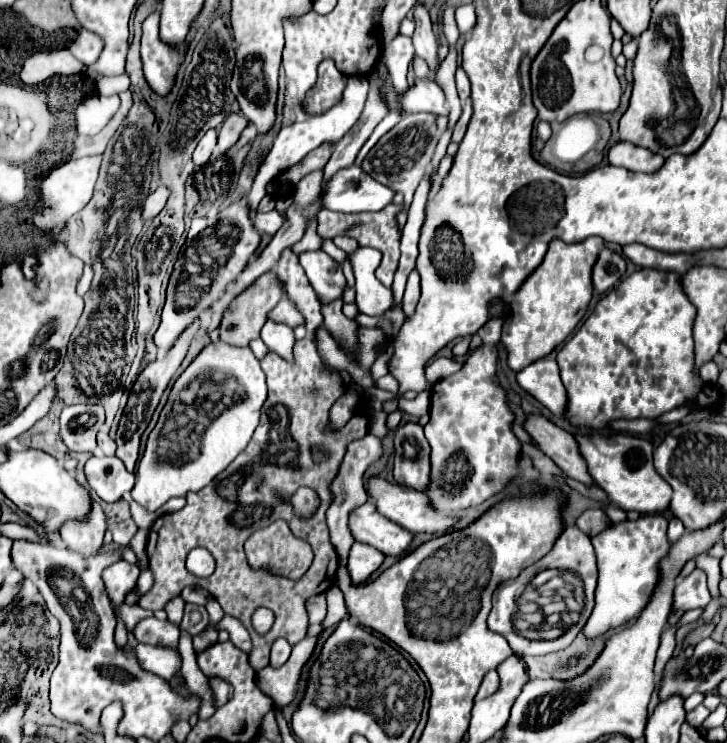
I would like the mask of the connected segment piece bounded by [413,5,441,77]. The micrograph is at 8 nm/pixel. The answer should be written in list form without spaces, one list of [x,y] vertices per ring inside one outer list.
[[[415,5],[413,9],[415,13],[415,35],[413,35],[413,45],[415,45],[415,55],[423,57],[429,65],[429,75],[437,77],[437,69],[441,65],[439,57],[437,57],[437,37],[431,29],[431,19],[429,19],[429,11],[425,5]]]

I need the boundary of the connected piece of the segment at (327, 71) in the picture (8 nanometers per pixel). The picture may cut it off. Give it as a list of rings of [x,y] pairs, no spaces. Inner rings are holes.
[[[331,59],[321,61],[317,71],[319,79],[303,99],[305,113],[323,113],[323,109],[331,109],[331,105],[343,97],[343,85],[347,85],[347,77],[339,73]]]

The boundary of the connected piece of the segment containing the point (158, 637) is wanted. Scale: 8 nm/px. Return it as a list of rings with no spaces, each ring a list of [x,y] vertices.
[[[155,617],[143,619],[135,627],[135,639],[139,643],[149,643],[149,645],[177,647],[179,635],[179,626],[169,623],[169,621],[157,621]]]

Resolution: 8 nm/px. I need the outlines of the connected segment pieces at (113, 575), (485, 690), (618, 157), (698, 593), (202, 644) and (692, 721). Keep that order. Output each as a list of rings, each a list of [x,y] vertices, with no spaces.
[[[117,561],[103,571],[105,591],[115,607],[125,603],[125,597],[137,587],[137,579],[139,579],[139,567],[127,561]]]
[[[487,673],[475,699],[485,699],[485,697],[489,697],[491,693],[495,693],[495,689],[499,689],[499,675],[497,675],[497,673]]]
[[[617,141],[609,149],[609,163],[615,167],[625,167],[631,171],[643,171],[643,173],[655,173],[663,167],[665,159],[653,151],[647,151],[643,147]]]
[[[695,569],[689,577],[675,585],[673,593],[673,611],[685,613],[691,609],[703,609],[711,601],[711,593],[707,587],[707,575],[701,569]]]
[[[207,626],[201,633],[192,637],[196,652],[202,652],[218,641],[218,632]]]
[[[703,705],[695,707],[695,709],[687,715],[687,723],[689,723],[689,725],[693,725],[693,727],[699,727],[705,719],[707,719],[707,709],[705,709]]]

